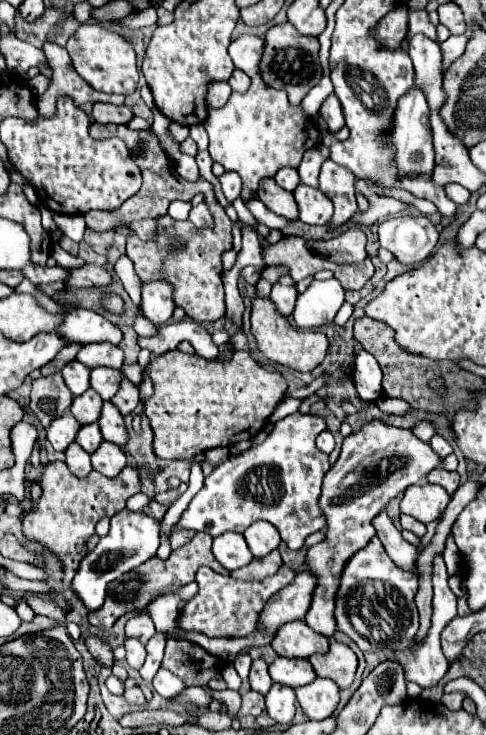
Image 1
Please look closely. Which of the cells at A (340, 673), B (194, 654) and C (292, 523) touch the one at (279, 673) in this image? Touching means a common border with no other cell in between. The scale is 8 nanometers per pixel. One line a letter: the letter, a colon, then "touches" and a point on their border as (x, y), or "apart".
A: touches (312, 667)
B: apart
C: apart

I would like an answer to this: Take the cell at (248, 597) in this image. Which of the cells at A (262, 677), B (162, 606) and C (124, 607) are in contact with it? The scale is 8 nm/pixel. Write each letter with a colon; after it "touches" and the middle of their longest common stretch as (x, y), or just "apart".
A: apart
B: touches (189, 599)
C: touches (211, 569)

